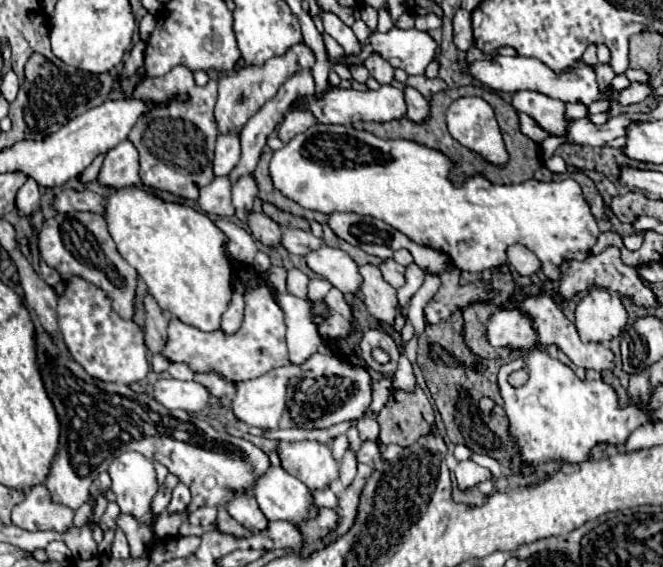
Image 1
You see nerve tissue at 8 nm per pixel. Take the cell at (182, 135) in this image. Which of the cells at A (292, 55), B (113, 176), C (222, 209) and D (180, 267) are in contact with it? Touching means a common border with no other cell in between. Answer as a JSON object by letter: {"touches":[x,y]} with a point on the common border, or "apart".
{"A":{"touches":[214,108]},"B":{"touches":[138,159]},"C":{"touches":[204,186]},"D":{"touches":[148,189]}}

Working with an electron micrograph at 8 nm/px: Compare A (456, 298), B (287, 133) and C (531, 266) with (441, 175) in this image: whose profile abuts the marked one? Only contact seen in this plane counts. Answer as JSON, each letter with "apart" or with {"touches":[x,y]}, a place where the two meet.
{"A":{"touches":[456,267]},"B":{"touches":[301,132]},"C":{"touches":[529,250]}}

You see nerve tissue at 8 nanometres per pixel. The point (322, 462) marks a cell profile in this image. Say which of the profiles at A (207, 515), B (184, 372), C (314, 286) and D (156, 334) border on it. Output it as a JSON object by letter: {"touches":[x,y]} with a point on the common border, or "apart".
{"A":"apart","B":"apart","C":"apart","D":"apart"}

